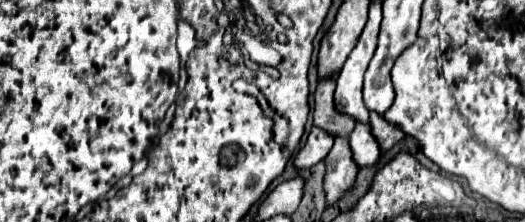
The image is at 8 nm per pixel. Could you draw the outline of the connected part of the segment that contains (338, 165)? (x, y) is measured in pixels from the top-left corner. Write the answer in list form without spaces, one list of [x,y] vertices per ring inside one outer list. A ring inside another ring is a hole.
[[[334,140],[334,146],[326,156],[324,190],[326,190],[328,204],[336,202],[346,190],[350,190],[350,186],[354,184],[356,172],[358,172],[358,166],[352,158],[348,140]]]

